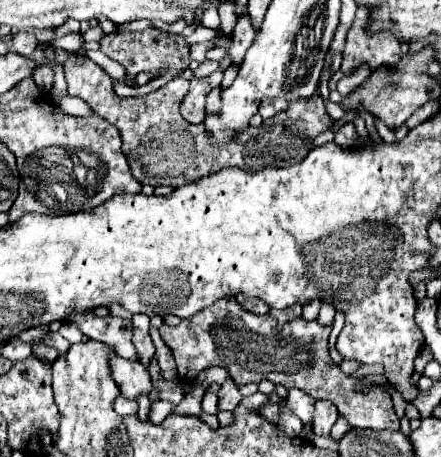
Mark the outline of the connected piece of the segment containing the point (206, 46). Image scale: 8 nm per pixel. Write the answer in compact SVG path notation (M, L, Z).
M205 41L190 46L190 57L199 63L206 60L206 52L216 45L215 41Z

